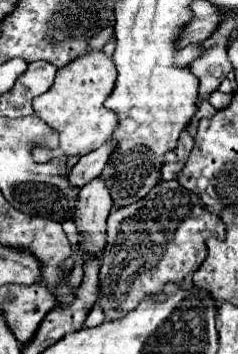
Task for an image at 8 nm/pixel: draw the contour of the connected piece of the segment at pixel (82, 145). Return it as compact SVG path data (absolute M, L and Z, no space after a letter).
M103 51L85 53L83 57L59 69L53 87L45 95L33 99L35 115L59 133L59 147L57 151L47 151L47 147L35 147L37 151L33 151L33 159L37 159L39 163L49 163L49 159L55 159L57 155L83 157L109 141L113 127L117 127L117 115L111 109L105 109L103 103L115 87L115 77L115 65L111 59L105 57Z

